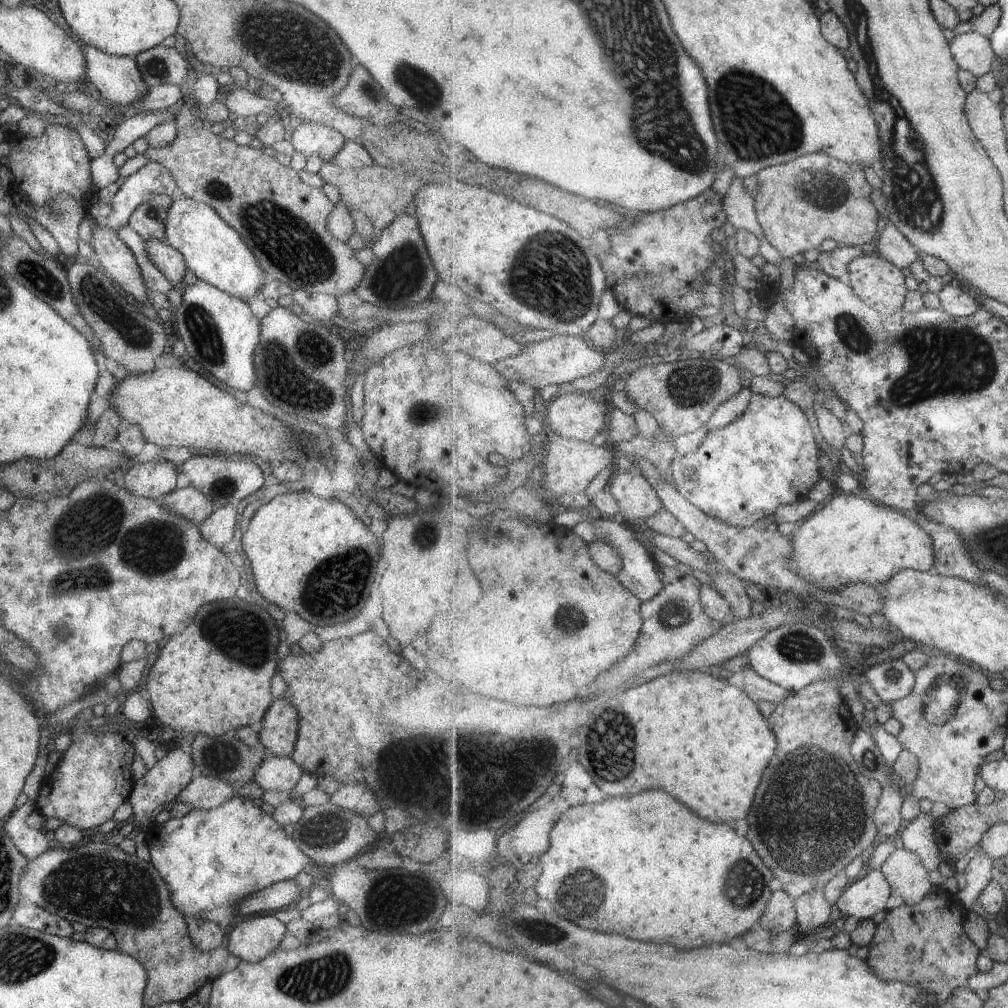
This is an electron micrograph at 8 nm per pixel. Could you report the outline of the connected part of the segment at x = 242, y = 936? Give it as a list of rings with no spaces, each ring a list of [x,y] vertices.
[[[267,914],[249,920],[238,919],[229,932],[226,949],[241,961],[254,963],[277,949],[285,933],[285,925]]]

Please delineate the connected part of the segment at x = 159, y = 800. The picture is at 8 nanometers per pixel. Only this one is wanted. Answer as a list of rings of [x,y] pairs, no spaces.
[[[183,748],[171,750],[161,759],[157,759],[153,766],[146,770],[140,778],[133,781],[132,789],[126,800],[132,808],[131,820],[136,820],[143,832],[146,832],[154,824],[153,821],[147,821],[147,819],[156,810],[155,808],[157,806],[168,807],[195,774],[191,754],[183,751],[186,750]]]

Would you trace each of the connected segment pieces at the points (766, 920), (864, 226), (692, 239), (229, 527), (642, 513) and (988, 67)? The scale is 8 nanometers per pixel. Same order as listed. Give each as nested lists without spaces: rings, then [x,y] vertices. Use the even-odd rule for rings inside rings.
[[[781,889],[771,897],[760,924],[776,932],[789,931],[797,925],[797,917],[795,900]]]
[[[825,153],[803,155],[782,165],[775,165],[756,174],[758,189],[753,194],[758,221],[764,230],[765,238],[777,250],[779,256],[791,262],[795,254],[805,254],[817,249],[827,238],[833,239],[838,246],[861,247],[873,243],[882,228],[877,208],[873,207],[873,188],[865,178],[861,165],[850,165],[831,158]]]
[[[707,189],[694,199],[643,216],[627,232],[613,236],[613,254],[607,252],[609,256],[603,258],[603,268],[607,270],[607,280],[611,280],[608,282],[609,289],[623,310],[647,317],[651,322],[665,324],[667,321],[688,319],[693,311],[705,306],[701,300],[701,286],[707,283],[699,282],[699,276],[713,267],[711,232],[721,228],[728,220],[724,213],[724,197],[719,197],[712,189]]]
[[[235,503],[216,508],[198,524],[202,537],[214,547],[220,549],[225,543],[233,540],[232,534],[236,528]]]
[[[636,469],[616,471],[607,488],[620,504],[623,521],[643,522],[665,510],[662,497],[658,495],[654,485]]]
[[[973,31],[955,36],[950,43],[955,60],[961,69],[979,77],[993,72],[996,54],[990,37]]]

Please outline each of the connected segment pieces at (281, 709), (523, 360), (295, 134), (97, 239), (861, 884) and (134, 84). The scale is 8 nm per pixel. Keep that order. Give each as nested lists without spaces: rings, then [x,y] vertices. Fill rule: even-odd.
[[[274,699],[265,711],[258,732],[260,746],[271,755],[289,757],[298,731],[298,716],[285,699]]]
[[[559,335],[524,346],[519,356],[497,361],[493,366],[509,381],[524,382],[538,390],[549,384],[559,384],[568,389],[568,383],[601,370],[605,364],[605,352],[589,348],[580,335]]]
[[[303,120],[291,131],[290,136],[290,143],[295,151],[306,157],[320,156],[325,165],[340,151],[345,141],[339,131],[307,120]]]
[[[94,219],[92,224],[92,240],[89,244],[93,248],[93,256],[98,260],[103,271],[115,281],[127,294],[149,305],[139,267],[133,253],[119,240],[117,233],[107,228],[102,219]]]
[[[871,869],[863,878],[857,879],[845,889],[843,896],[835,905],[836,912],[842,916],[855,916],[860,920],[871,919],[877,912],[886,910],[891,894],[893,894],[891,883],[883,871]]]
[[[88,45],[82,48],[87,80],[111,103],[130,105],[149,90],[132,57],[110,55]]]

